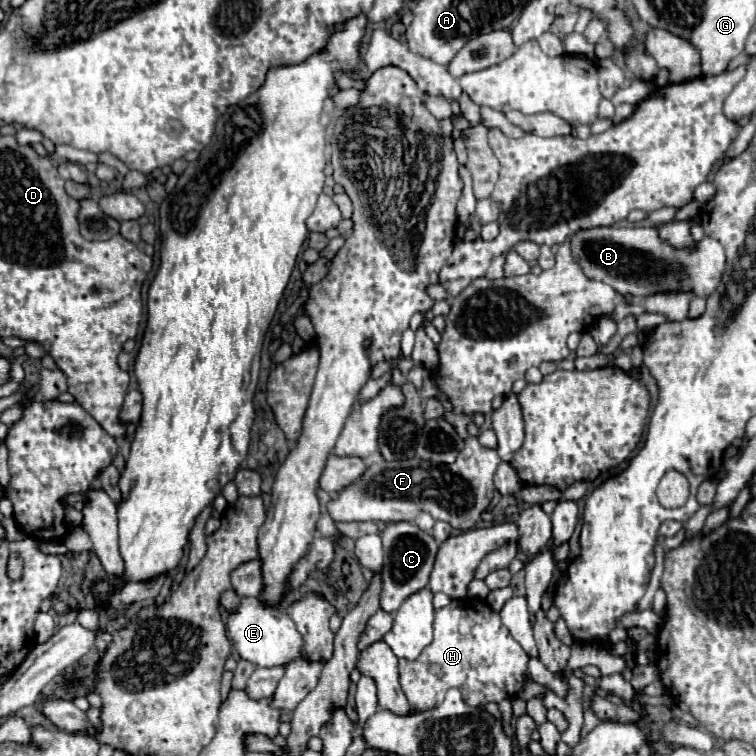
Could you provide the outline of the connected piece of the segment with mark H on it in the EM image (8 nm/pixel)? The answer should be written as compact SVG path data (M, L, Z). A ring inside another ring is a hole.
M464 598L436 610L434 642L416 660L400 658L398 672L410 706L424 712L438 706L450 688L458 688L468 706L484 706L518 696L526 682L526 664L528 654L510 636L500 616L484 600Z

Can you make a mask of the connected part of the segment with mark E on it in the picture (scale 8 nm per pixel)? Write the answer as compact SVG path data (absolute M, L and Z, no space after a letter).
M258 596L242 598L238 610L230 612L228 636L240 658L262 668L286 666L298 658L304 658L304 640L302 634L296 630L292 618L286 612L282 612L282 608L266 606Z

